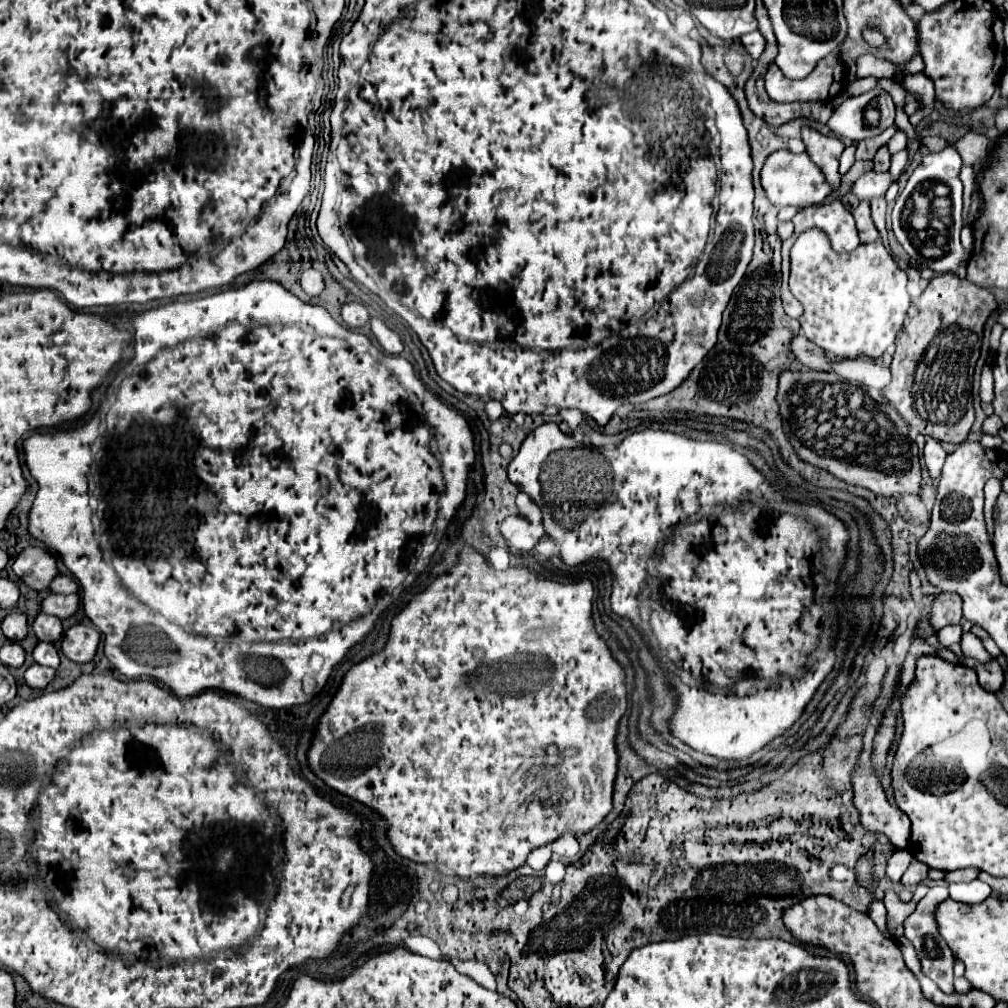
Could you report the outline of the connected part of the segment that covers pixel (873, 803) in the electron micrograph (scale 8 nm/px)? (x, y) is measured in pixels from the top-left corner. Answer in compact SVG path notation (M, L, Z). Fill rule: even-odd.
M859 767L859 771L853 771L853 789L861 823L871 831L885 833L895 847L905 847L911 835L909 817L887 801L873 769Z

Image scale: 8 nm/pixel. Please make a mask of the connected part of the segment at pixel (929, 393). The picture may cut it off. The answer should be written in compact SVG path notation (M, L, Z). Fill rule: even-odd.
M955 271L937 275L929 281L927 289L917 301L915 317L911 317L905 333L897 341L897 351L891 361L893 379L883 393L885 399L893 403L895 409L909 421L909 425L915 425L921 431L927 431L931 437L939 441L947 441L955 445L967 439L975 419L973 395L971 395L971 383L973 383L971 373L975 371L975 361L979 359L985 321L995 309L997 309L997 301L991 291L981 289L969 281L961 281L961 277Z

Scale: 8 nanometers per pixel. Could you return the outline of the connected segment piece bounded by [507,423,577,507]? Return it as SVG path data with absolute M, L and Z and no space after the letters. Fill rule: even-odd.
M543 423L527 435L519 453L507 467L509 481L527 493L533 503L545 507L545 495L541 495L541 467L553 451L573 451L577 441L563 433L555 423Z

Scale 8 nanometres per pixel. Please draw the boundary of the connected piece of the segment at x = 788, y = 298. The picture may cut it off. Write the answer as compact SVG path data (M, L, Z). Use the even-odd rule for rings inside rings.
M783 279L783 287L781 287L781 297L783 297L783 309L785 309L785 313L789 315L789 317L793 317L793 319L797 319L801 313L803 313L803 307L801 307L801 303L791 295L791 291L789 291L789 285L787 285L787 279Z

